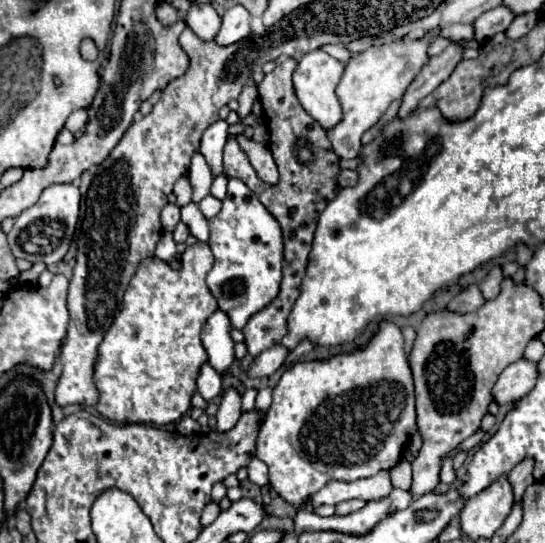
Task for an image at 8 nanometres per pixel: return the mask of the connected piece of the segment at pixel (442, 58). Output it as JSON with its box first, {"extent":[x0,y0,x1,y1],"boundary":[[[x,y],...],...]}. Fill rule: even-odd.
{"extent":[398,41,466,117],"boundary":[[[450,41],[450,45],[440,55],[434,55],[428,59],[428,63],[420,69],[416,79],[406,89],[398,117],[406,117],[412,109],[418,107],[420,99],[424,99],[428,93],[432,93],[442,81],[446,81],[452,75],[456,65],[462,61],[464,49],[466,49],[464,45]]]}

